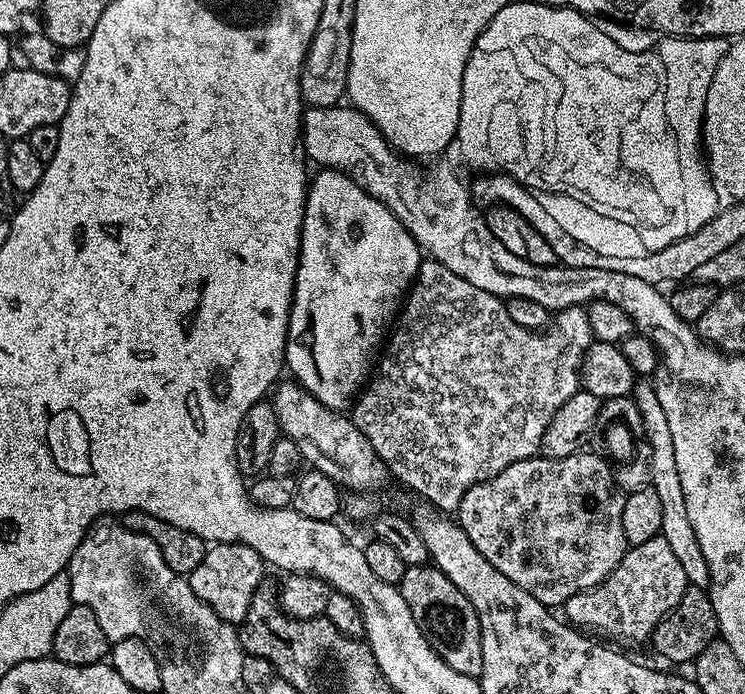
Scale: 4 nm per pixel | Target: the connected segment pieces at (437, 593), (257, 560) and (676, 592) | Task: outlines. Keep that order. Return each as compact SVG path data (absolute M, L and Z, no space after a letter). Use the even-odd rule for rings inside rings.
M422 564L405 567L404 577L398 586L400 599L410 606L414 622L418 622L420 631L428 637L428 643L442 657L446 666L458 670L458 674L479 677L482 674L482 638L480 623L470 598L450 582L450 578L439 568Z
M213 543L205 551L202 562L187 577L189 586L198 594L202 602L206 602L224 621L233 626L243 625L252 609L252 601L257 599L260 583L264 580L266 565L263 558L250 546L242 543Z
M658 535L650 538L650 542L631 545L622 562L618 562L616 569L601 584L574 594L563 604L562 616L577 629L592 634L601 632L609 636L604 637L609 641L625 640L628 644L640 644L644 640L645 643L651 641L658 622L678 606L689 586L674 550L670 550L670 542Z

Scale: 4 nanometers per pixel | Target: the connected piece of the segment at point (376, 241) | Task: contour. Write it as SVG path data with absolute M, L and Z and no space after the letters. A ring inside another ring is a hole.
M334 168L317 172L320 173L311 177L304 197L300 260L296 266L296 285L292 288L292 307L288 309L288 345L284 355L287 371L289 368L293 372L289 373L297 384L301 384L322 406L344 410L369 379L368 367L371 364L373 367L385 343L386 333L397 319L402 301L420 270L422 249L392 209L359 181Z

